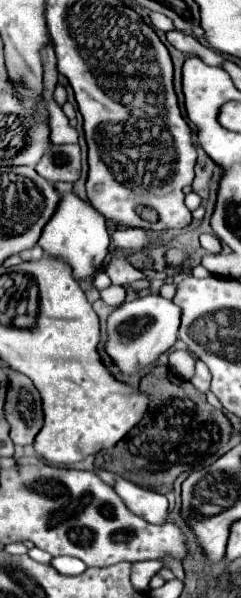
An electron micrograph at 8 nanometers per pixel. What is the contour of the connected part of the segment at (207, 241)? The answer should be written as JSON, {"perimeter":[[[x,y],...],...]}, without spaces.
{"perimeter":[[[202,233],[202,235],[200,235],[200,245],[202,245],[208,253],[220,253],[220,239],[218,239],[216,235]]]}

